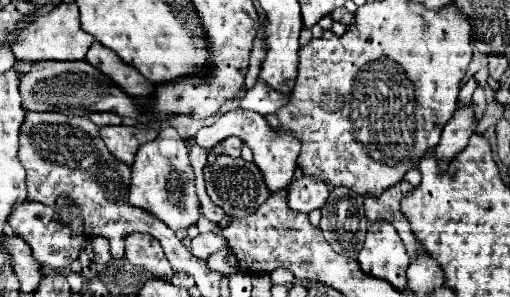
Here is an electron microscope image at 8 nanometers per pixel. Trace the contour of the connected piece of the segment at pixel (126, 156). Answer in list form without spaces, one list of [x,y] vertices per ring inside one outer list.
[[[110,125],[100,129],[100,136],[108,145],[110,153],[116,159],[124,161],[126,165],[130,165],[134,161],[136,149],[142,143],[152,141],[156,135],[158,135],[156,129],[136,129],[136,127],[128,127],[128,125]]]

